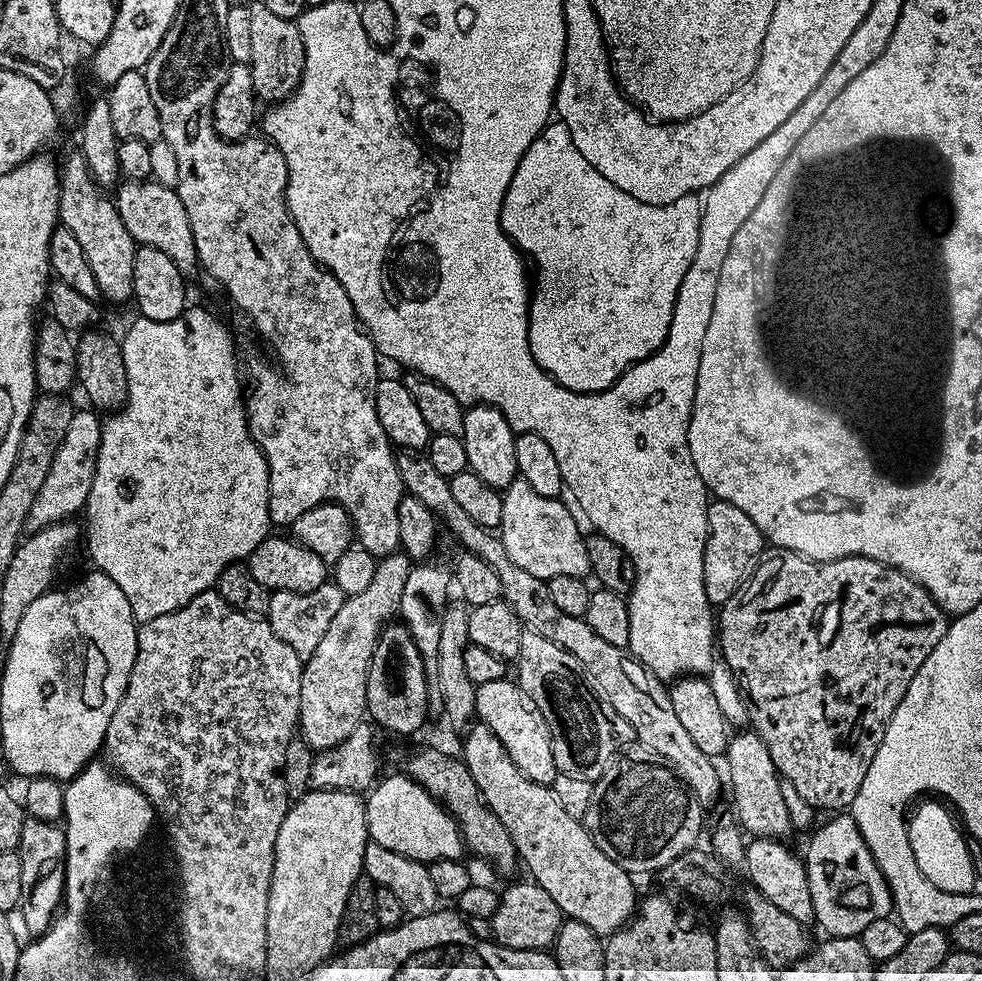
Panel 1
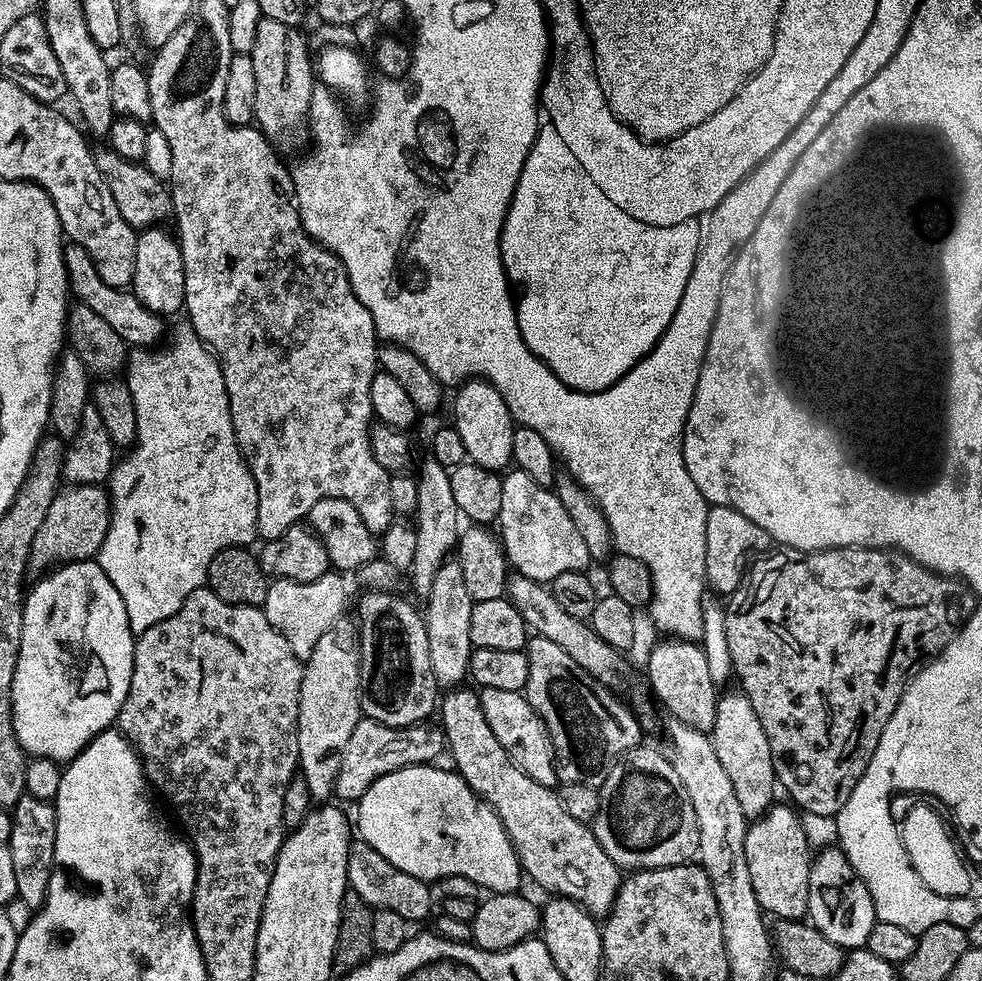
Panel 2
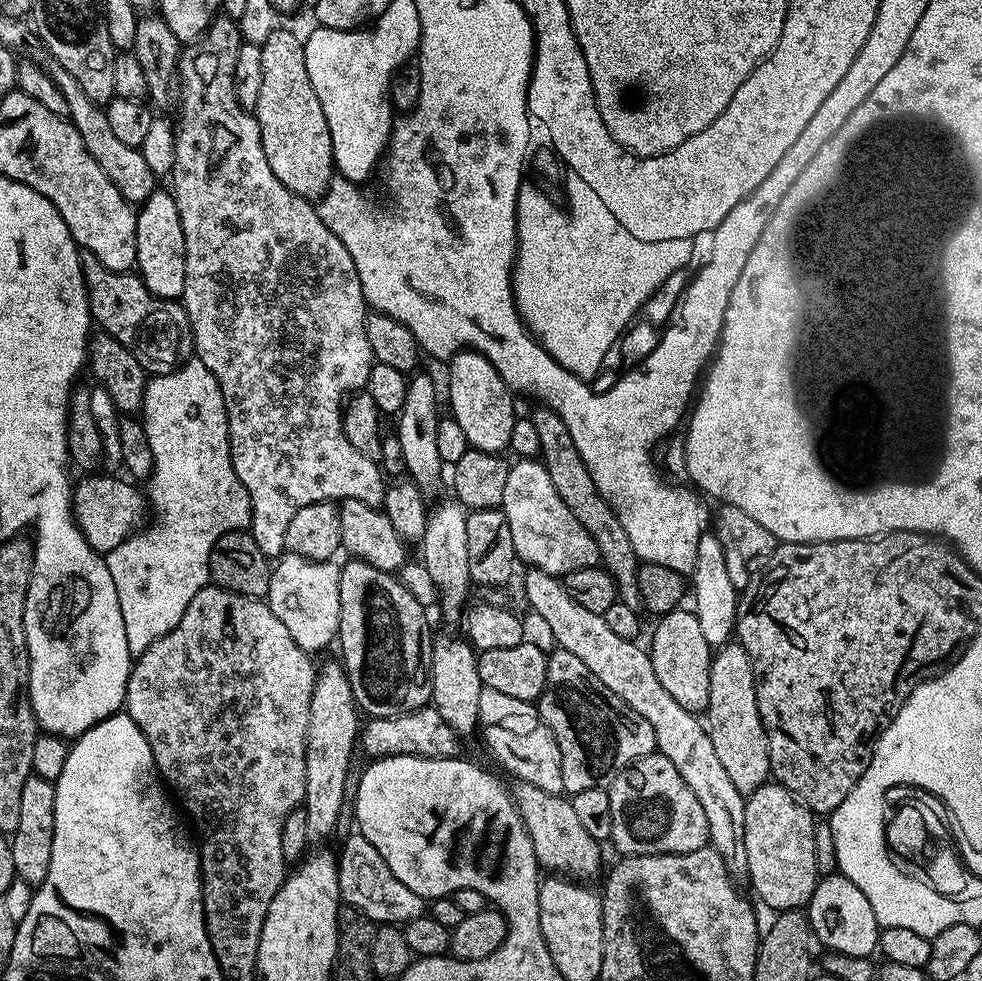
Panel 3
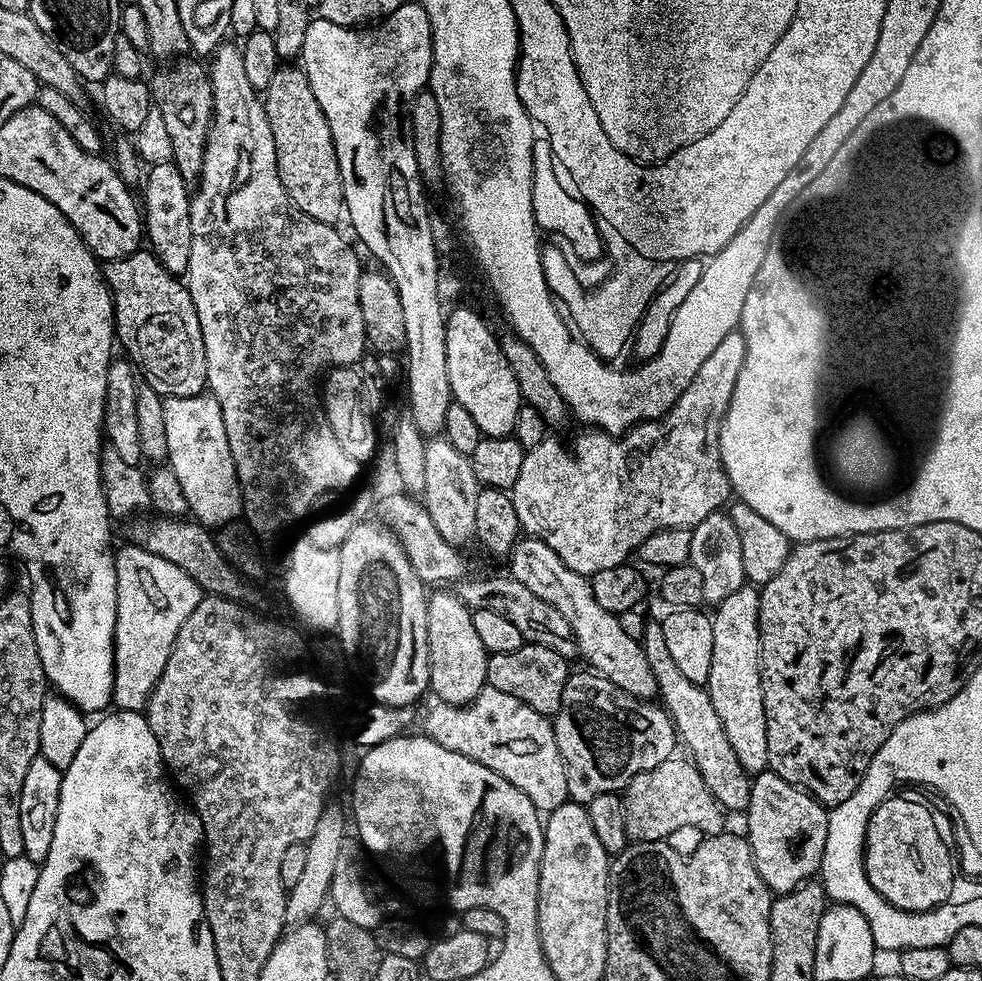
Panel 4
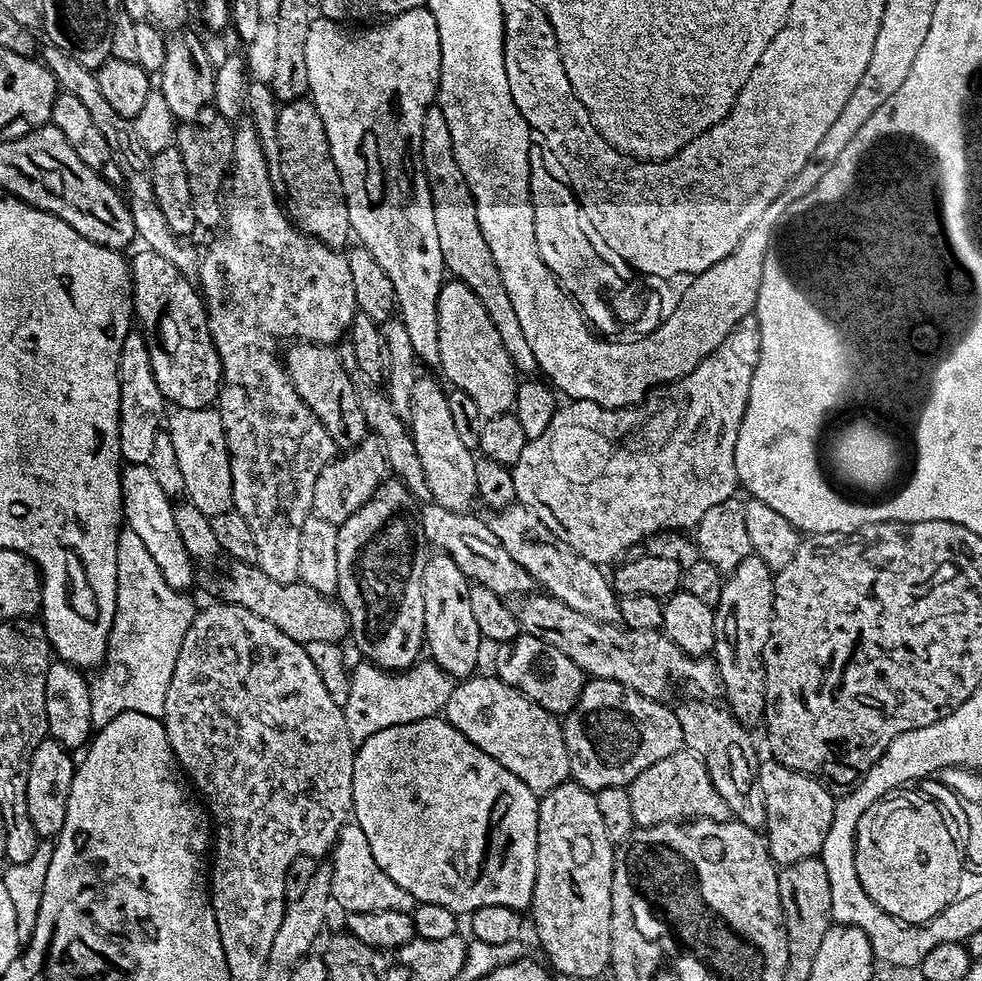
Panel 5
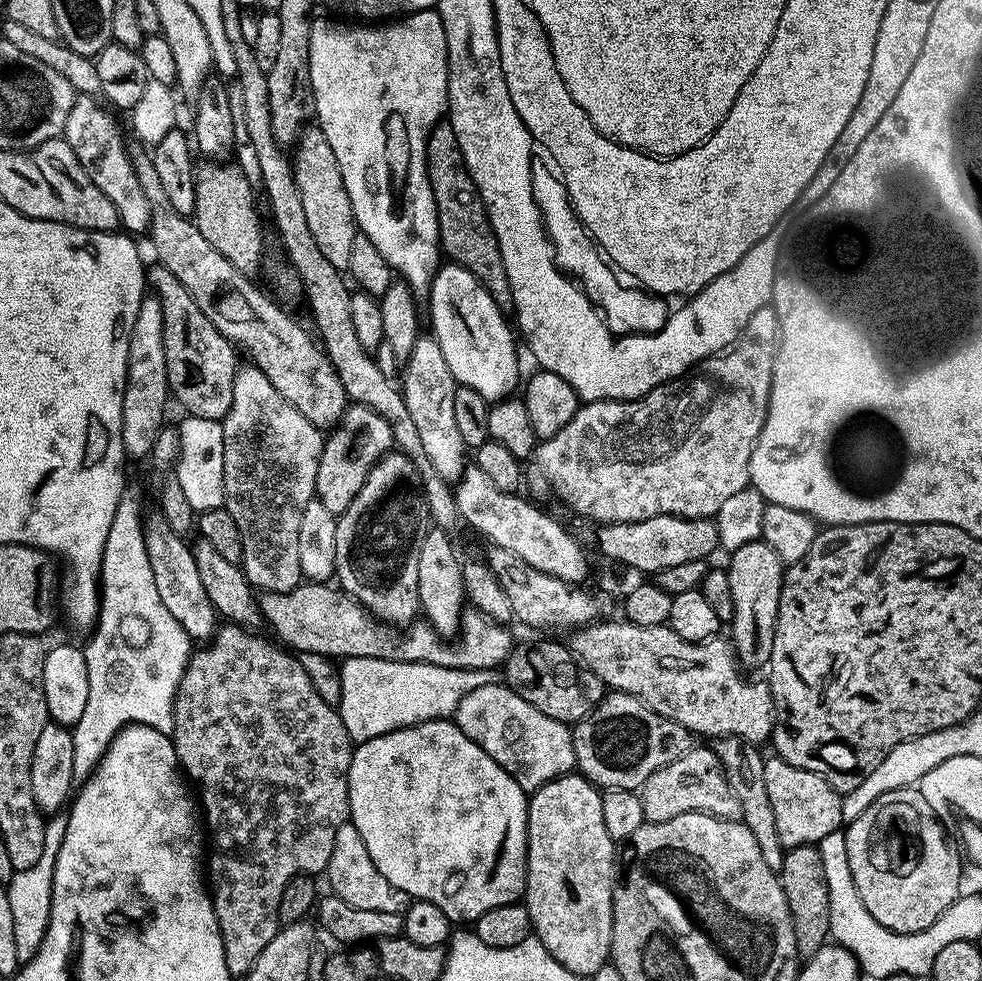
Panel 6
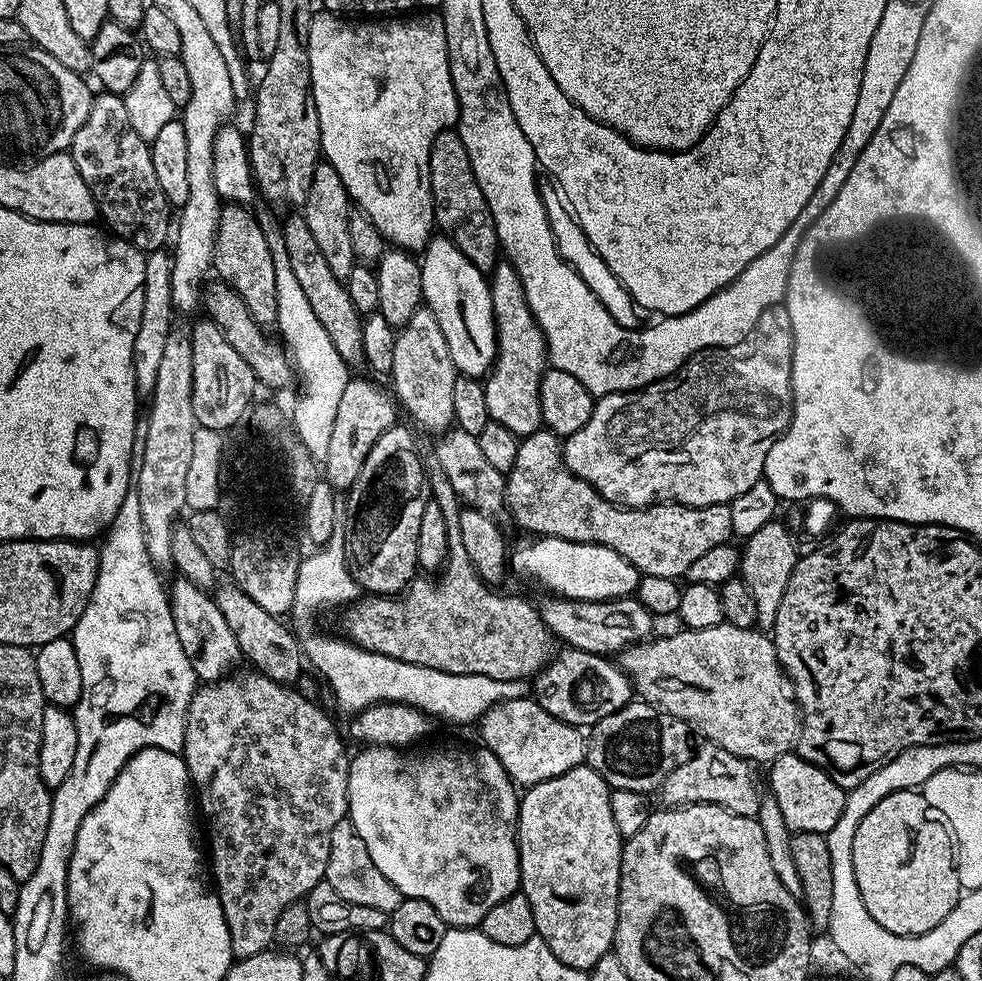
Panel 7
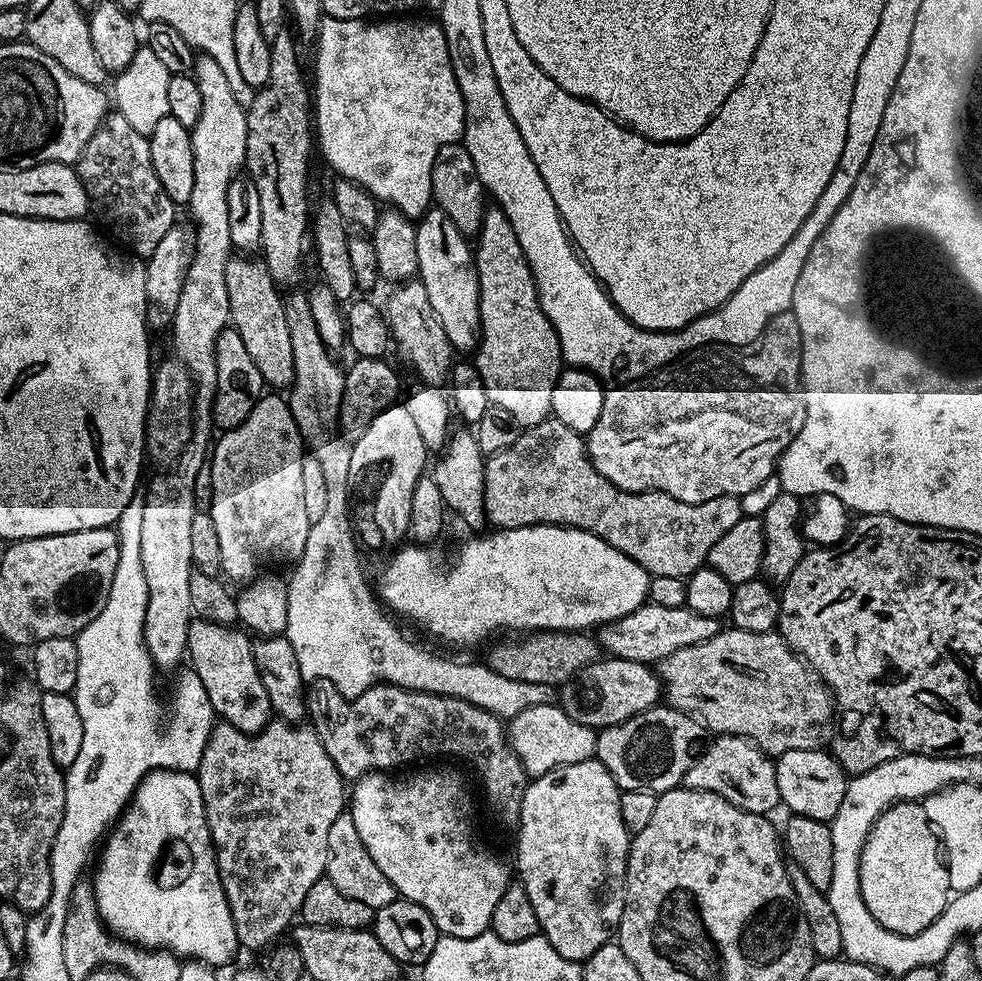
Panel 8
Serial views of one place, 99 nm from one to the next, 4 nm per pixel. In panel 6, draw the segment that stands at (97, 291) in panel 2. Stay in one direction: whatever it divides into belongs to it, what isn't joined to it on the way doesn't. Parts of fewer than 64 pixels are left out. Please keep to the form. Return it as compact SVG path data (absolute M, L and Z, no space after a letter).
M163 266L151 269L150 284L156 287L164 311L164 353L168 367L168 386L173 397L184 403L184 412L198 418L223 421L232 405L232 391L238 379L236 373L237 349L198 310L198 302L182 286L182 282Z

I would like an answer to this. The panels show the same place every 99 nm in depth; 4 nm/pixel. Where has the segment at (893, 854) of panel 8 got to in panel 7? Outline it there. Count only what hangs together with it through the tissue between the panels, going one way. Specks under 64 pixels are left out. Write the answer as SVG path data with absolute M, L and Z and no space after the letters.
M907 788L882 798L865 814L862 822L858 822L852 843L854 878L872 923L899 936L921 936L944 923L946 914L954 910L962 895L962 872L956 869L957 856L944 815L934 808L922 791Z

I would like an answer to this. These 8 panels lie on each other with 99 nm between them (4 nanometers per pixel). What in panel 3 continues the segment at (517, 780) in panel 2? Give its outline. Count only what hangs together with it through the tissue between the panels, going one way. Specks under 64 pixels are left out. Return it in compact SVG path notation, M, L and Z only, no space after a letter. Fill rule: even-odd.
M444 636L435 641L432 645L432 698L431 707L438 710L438 714L442 714L442 718L454 731L457 737L464 738L477 731L480 722L480 703L482 702L482 690L484 684L478 678L478 655L475 648L467 639L456 636ZM517 783L510 795L516 802L520 812L520 820L526 826L532 849L536 855L537 865L541 869L549 868L549 873L556 874L559 869L572 878L581 878L592 882L600 872L601 841L590 838L582 822L578 822L578 814L574 814L571 799L553 792L538 790L536 786ZM564 799L564 800L563 800ZM582 876L582 877L580 877Z

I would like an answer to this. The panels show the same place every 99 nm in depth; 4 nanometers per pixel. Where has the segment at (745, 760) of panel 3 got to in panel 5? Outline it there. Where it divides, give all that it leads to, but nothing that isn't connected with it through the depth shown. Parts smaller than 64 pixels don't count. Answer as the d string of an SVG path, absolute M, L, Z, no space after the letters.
M755 554L748 555L741 564L734 569L724 581L724 589L720 595L720 600L714 606L716 613L716 647L714 649L714 659L716 661L716 670L718 673L718 684L722 689L724 687L724 696L726 707L741 724L745 726L759 725L764 719L764 653L769 647L772 638L772 582L774 579L773 569L766 566L766 562L762 562L762 558L758 558Z

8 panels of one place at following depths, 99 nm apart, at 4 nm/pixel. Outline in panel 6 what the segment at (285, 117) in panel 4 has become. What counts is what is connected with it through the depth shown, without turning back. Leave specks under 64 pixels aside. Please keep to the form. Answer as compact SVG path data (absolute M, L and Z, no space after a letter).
M305 127L298 145L295 147L296 158L292 164L293 177L296 180L298 194L302 198L302 207L306 213L306 223L318 242L322 255L330 261L330 266L347 270L350 266L350 253L354 247L354 238L358 235L354 210L342 182L342 170L326 142L326 134L319 127Z

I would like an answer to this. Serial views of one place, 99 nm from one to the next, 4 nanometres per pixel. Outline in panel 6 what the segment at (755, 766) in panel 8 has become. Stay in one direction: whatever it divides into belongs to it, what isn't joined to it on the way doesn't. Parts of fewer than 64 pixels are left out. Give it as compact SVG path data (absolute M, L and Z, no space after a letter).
M711 747L689 748L682 758L654 770L638 791L644 818L648 822L666 822L687 812L710 812L724 820L740 820L744 814L742 802L729 784L725 770Z

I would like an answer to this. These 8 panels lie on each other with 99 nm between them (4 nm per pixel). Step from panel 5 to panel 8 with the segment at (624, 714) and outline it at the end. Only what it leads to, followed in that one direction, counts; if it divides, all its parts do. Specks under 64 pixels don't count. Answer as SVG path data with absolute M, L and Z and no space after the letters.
M657 706L638 714L634 718L626 718L626 722L618 722L609 728L599 729L596 737L596 755L606 770L616 779L616 785L623 791L646 790L647 792L668 792L683 781L690 766L699 758L706 747L706 729L700 721L679 712L677 708Z

